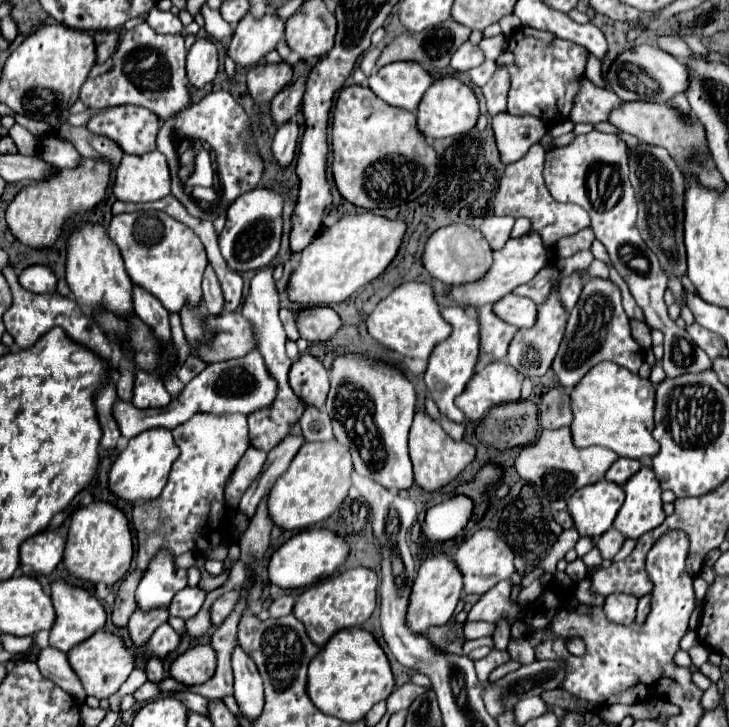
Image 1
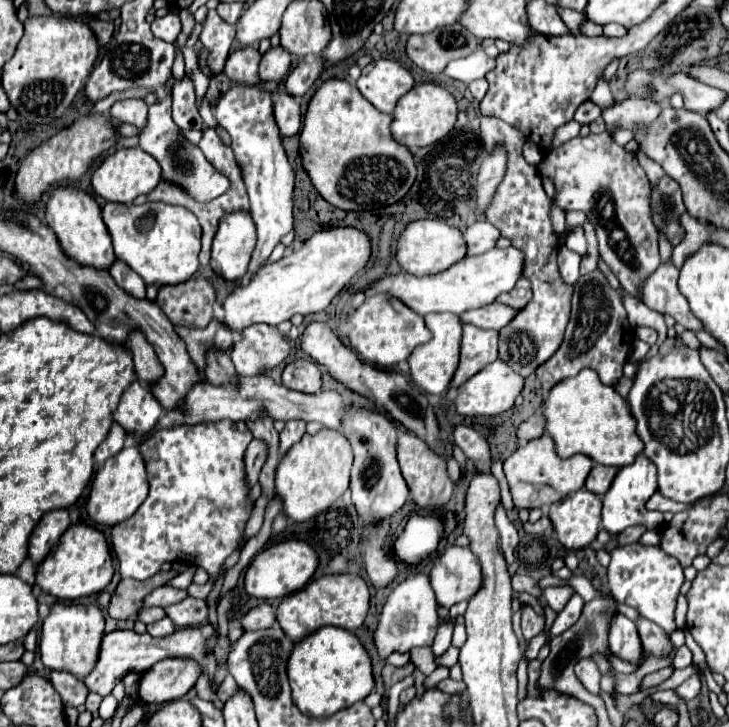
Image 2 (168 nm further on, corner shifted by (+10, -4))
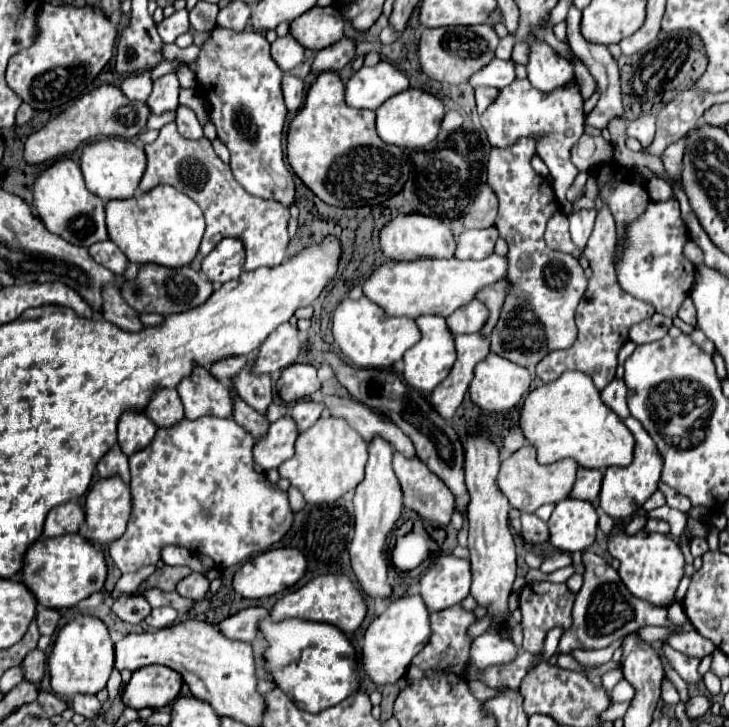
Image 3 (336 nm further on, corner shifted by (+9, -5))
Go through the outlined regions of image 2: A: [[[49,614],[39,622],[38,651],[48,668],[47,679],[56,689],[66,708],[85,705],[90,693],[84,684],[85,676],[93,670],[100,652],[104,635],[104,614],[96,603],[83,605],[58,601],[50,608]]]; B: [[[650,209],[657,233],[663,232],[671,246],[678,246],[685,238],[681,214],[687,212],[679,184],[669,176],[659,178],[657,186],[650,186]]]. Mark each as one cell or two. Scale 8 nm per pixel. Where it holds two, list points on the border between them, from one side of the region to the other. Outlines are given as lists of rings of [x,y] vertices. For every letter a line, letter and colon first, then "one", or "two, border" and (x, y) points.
A: two, border (48, 670), (65, 670), (83, 681)
B: one

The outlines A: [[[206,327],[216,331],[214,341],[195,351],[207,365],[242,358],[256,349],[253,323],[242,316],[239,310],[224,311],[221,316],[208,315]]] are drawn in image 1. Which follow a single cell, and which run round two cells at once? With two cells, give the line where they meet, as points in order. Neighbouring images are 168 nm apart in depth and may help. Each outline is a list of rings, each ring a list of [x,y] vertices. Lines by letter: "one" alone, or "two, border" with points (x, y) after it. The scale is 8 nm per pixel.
A: one

